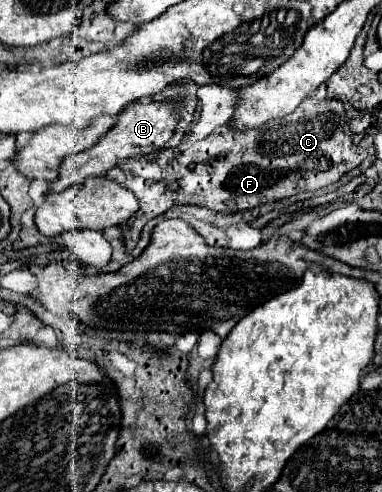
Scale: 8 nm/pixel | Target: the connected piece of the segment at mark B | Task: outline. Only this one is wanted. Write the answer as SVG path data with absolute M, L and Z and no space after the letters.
M149 99L131 103L127 109L123 109L123 113L119 113L119 117L115 117L115 125L91 149L71 155L69 159L63 161L63 165L59 169L59 179L51 183L49 193L59 193L67 187L83 183L87 177L103 175L107 169L115 167L123 159L129 159L135 155L147 155L147 153L163 149L177 127L177 119L179 119L177 103L167 103L167 101L155 103Z

